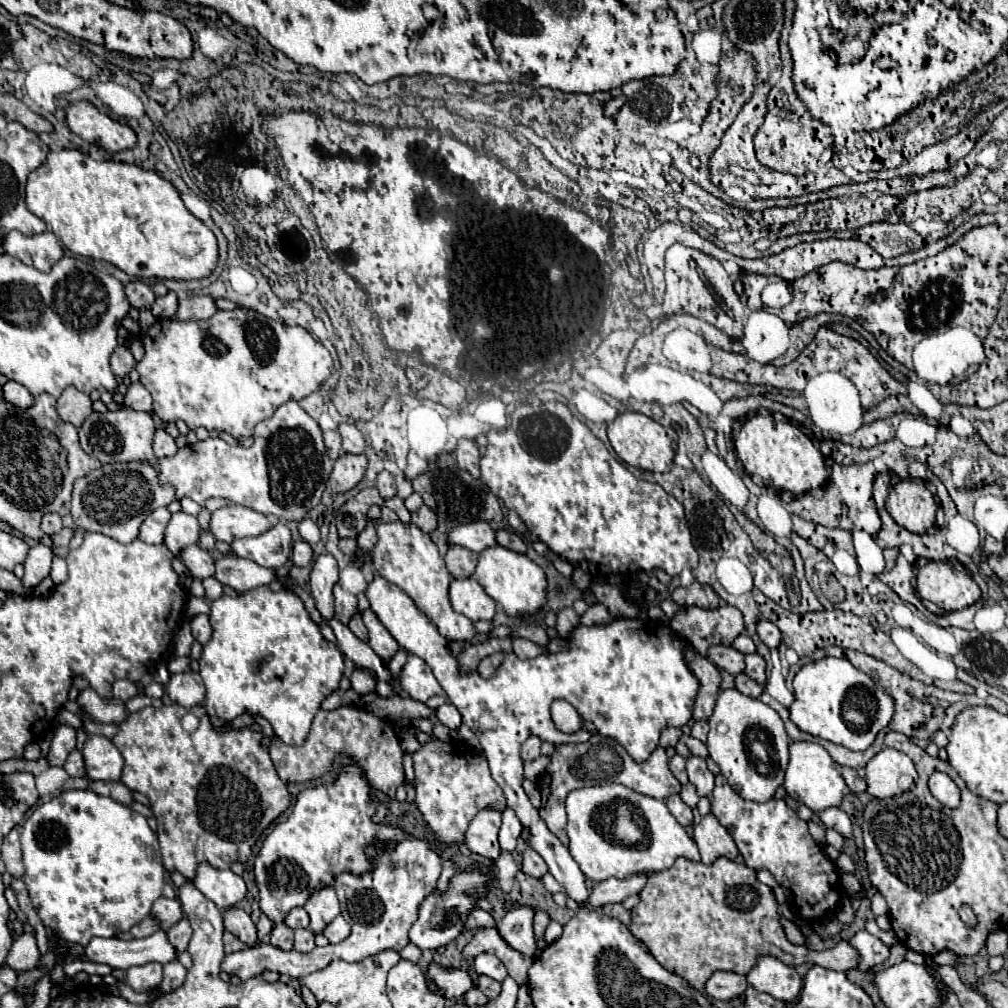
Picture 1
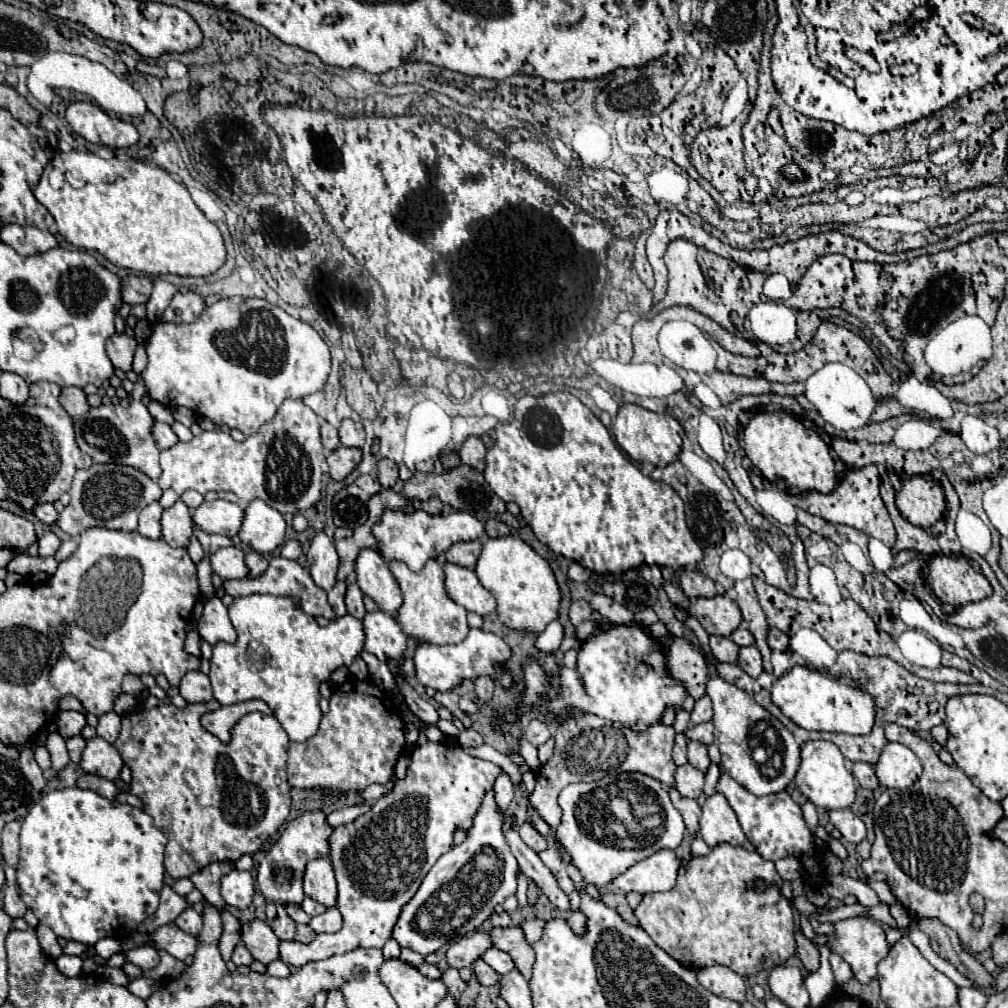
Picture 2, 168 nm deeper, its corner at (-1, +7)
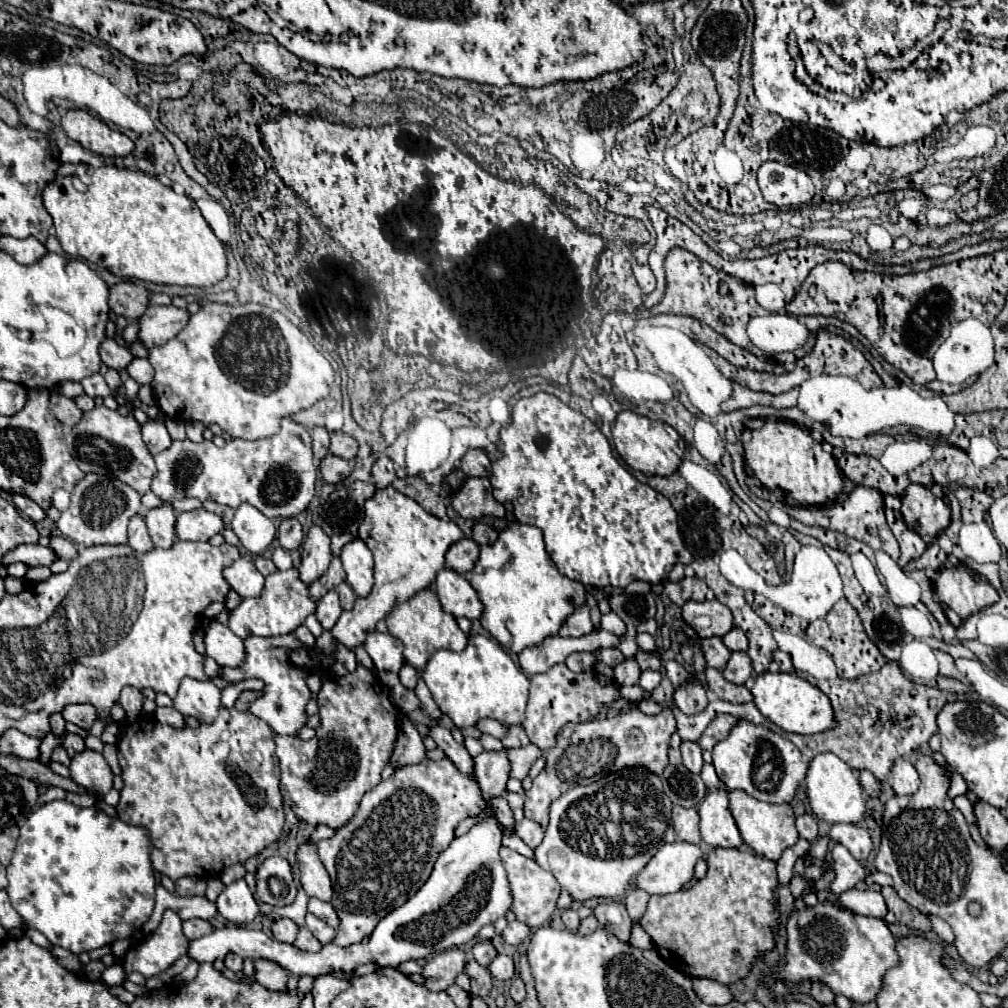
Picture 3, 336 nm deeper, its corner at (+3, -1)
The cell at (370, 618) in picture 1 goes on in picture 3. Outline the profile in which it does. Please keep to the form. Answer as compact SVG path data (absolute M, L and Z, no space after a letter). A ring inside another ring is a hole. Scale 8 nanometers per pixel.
M368 633L364 641L366 653L372 657L376 671L394 671L398 673L404 665L402 657L402 641L390 633Z

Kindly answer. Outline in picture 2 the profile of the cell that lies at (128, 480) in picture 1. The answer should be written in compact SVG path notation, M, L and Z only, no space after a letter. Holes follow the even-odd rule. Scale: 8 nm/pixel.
M94 463L88 469L80 469L74 475L72 487L70 487L70 503L64 507L64 511L58 515L58 527L72 537L78 537L88 527L106 527L116 531L136 531L138 525L138 513L150 505L152 501L160 499L160 487L158 483L150 481L142 471L126 465L98 465Z

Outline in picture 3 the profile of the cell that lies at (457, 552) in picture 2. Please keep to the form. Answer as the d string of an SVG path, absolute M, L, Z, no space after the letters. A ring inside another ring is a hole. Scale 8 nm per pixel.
M472 539L456 541L446 553L446 567L458 573L468 573L476 565L480 555L480 547Z

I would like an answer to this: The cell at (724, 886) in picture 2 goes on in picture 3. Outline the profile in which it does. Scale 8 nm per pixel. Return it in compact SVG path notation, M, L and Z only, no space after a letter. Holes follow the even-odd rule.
M712 849L708 855L708 873L694 885L680 889L672 895L652 895L644 917L638 921L640 927L652 937L658 955L680 973L688 977L708 977L724 985L744 979L752 963L764 953L776 947L776 923L780 911L776 905L776 863L754 853L742 853L738 849Z

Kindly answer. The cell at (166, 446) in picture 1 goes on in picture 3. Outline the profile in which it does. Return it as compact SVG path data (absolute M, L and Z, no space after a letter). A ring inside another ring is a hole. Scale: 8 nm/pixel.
M148 421L142 425L142 439L148 445L148 451L152 455L158 455L160 451L168 449L172 443L164 423L158 423L158 421Z

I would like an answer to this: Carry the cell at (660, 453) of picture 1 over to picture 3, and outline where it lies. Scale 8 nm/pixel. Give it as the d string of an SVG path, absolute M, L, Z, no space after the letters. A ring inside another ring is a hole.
M620 411L614 425L612 425L612 442L618 455L636 471L652 473L652 475L672 475L680 461L684 451L680 449L679 434L670 425L652 421L648 417L642 417L634 411Z

